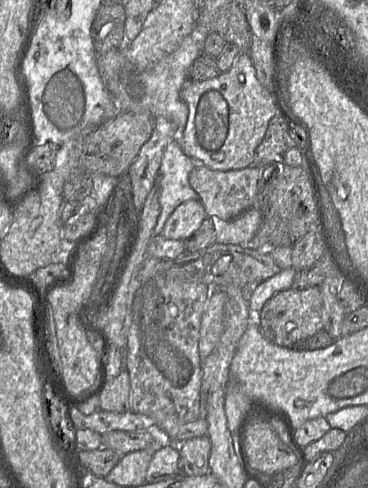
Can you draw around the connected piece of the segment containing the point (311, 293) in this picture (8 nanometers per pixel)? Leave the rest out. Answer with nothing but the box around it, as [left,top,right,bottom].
[259,287,323,347]

